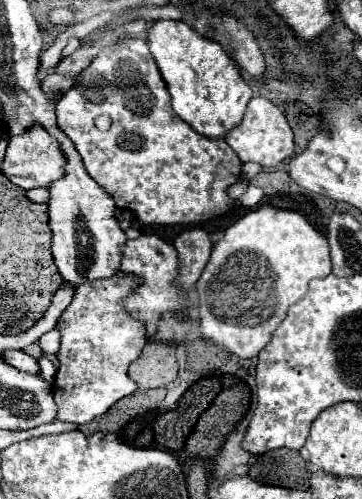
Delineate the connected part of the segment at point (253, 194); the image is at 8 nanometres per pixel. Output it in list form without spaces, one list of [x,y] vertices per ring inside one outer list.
[[[249,186],[249,190],[239,198],[239,204],[245,208],[255,208],[261,198],[263,198],[263,190],[257,186]]]

